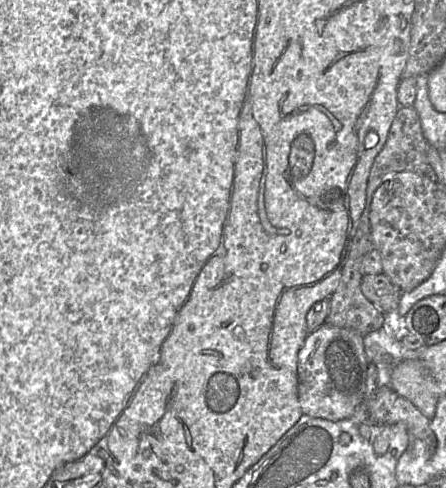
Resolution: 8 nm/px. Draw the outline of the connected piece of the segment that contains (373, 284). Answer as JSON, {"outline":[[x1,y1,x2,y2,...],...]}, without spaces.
{"outline":[[384,273,363,275,361,290,364,296,383,314,397,311,402,293]]}

